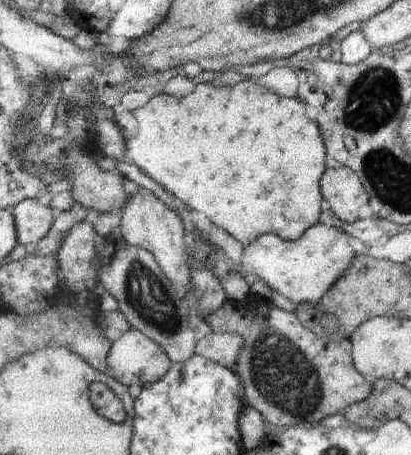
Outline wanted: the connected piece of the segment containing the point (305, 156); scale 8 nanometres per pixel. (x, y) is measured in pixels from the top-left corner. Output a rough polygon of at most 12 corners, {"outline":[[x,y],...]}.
{"outline":[[258,81],[151,98],[126,160],[249,247],[323,215],[322,124]]}

